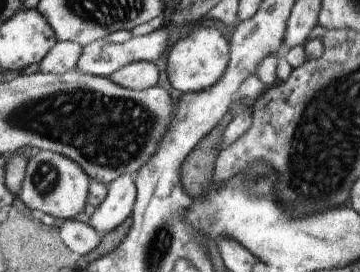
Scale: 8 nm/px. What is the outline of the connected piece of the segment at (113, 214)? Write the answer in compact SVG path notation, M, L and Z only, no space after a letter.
M120 175L106 185L107 191L102 203L94 209L86 221L86 224L99 235L114 230L130 216L135 197L133 179L133 175Z

